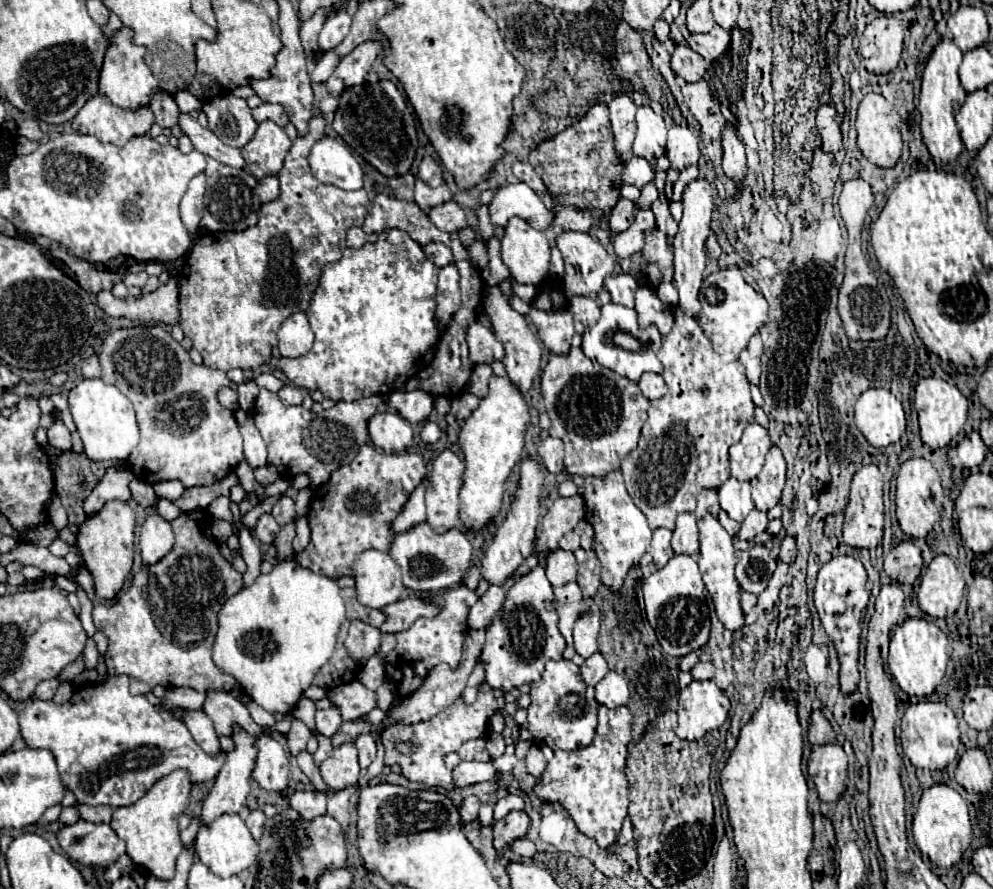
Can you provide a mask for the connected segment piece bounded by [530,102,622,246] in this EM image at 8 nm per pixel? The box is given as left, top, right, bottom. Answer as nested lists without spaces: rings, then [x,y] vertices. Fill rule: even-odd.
[[[602,102],[592,106],[580,122],[536,146],[530,152],[530,164],[536,174],[542,176],[542,182],[558,204],[554,224],[544,232],[550,244],[556,244],[556,238],[563,230],[588,232],[596,216],[612,210],[620,198],[614,184],[622,180],[622,164],[614,152],[608,106]]]

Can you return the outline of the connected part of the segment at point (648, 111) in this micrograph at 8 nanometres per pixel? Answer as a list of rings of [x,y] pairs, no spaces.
[[[640,106],[636,112],[636,140],[634,156],[642,156],[648,162],[658,160],[666,152],[666,124],[650,106]]]

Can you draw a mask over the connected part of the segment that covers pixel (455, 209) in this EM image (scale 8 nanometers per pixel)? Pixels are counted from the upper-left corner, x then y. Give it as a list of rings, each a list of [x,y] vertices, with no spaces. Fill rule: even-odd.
[[[454,200],[432,208],[428,216],[430,216],[432,224],[442,232],[458,232],[458,230],[466,228],[464,210]]]

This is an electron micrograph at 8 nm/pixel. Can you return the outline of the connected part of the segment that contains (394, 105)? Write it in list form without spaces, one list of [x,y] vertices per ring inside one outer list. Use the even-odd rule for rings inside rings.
[[[380,80],[374,84],[364,82],[360,86],[346,88],[338,102],[340,104],[332,122],[332,128],[338,132],[338,136],[380,174],[388,178],[408,174],[416,156],[418,136],[414,116],[410,114],[398,88],[390,80]]]

